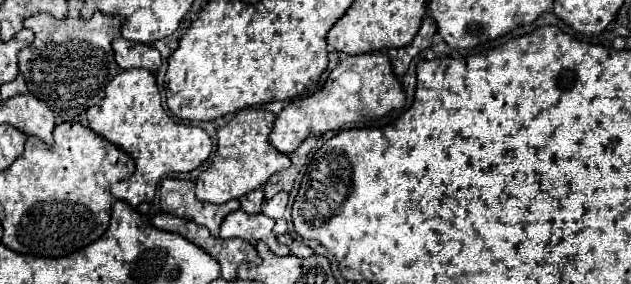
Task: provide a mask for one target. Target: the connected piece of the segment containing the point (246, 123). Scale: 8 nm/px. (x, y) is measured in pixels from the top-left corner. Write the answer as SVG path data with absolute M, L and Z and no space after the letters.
M260 106L236 112L224 128L218 128L218 150L210 168L204 170L196 180L196 198L210 204L224 204L244 196L250 190L262 188L272 174L290 168L290 158L268 142L272 126L274 114Z

